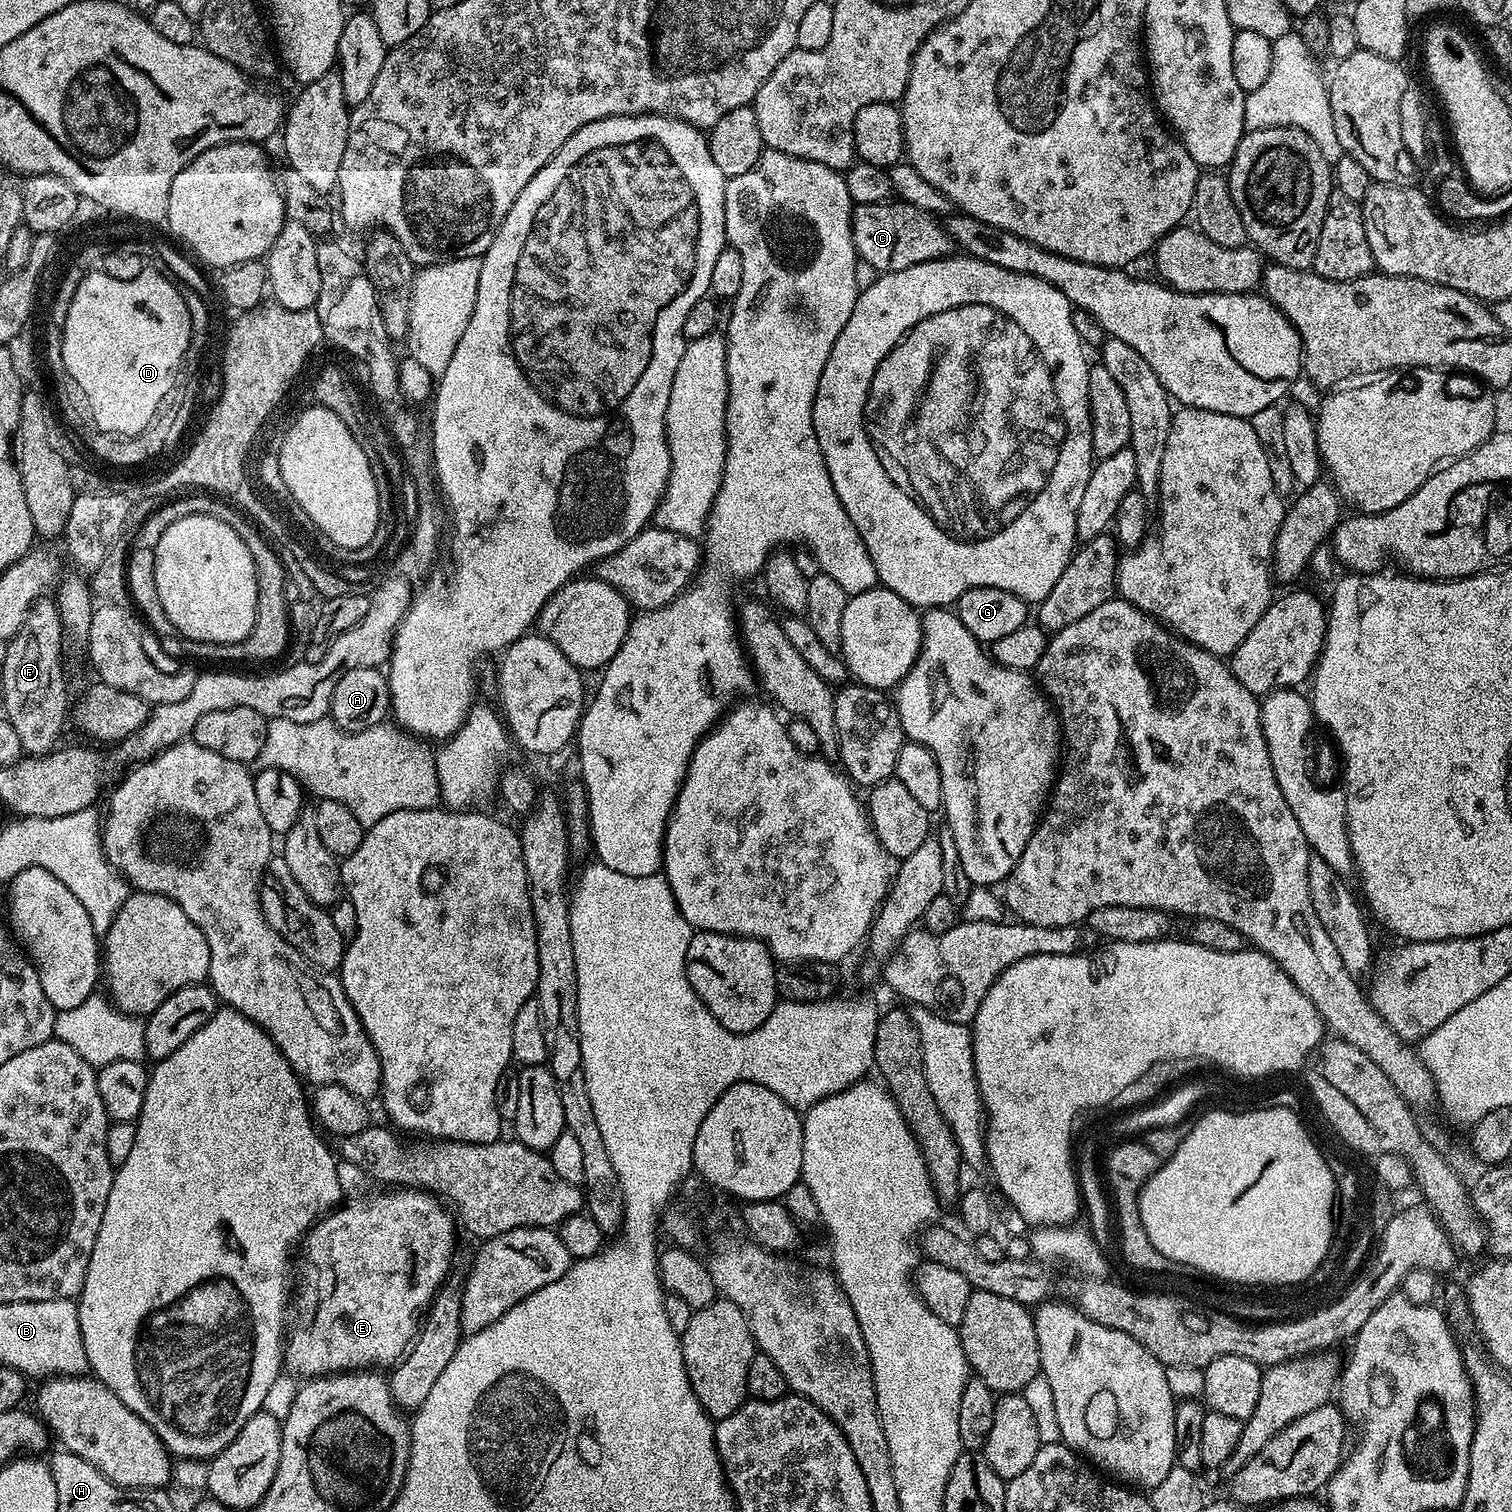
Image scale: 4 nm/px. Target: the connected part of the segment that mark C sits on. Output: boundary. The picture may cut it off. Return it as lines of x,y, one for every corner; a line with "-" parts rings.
903,202
855,205
852,213
852,241
857,257
870,262
878,274
906,270
915,264
940,260
954,248
947,227
937,217

